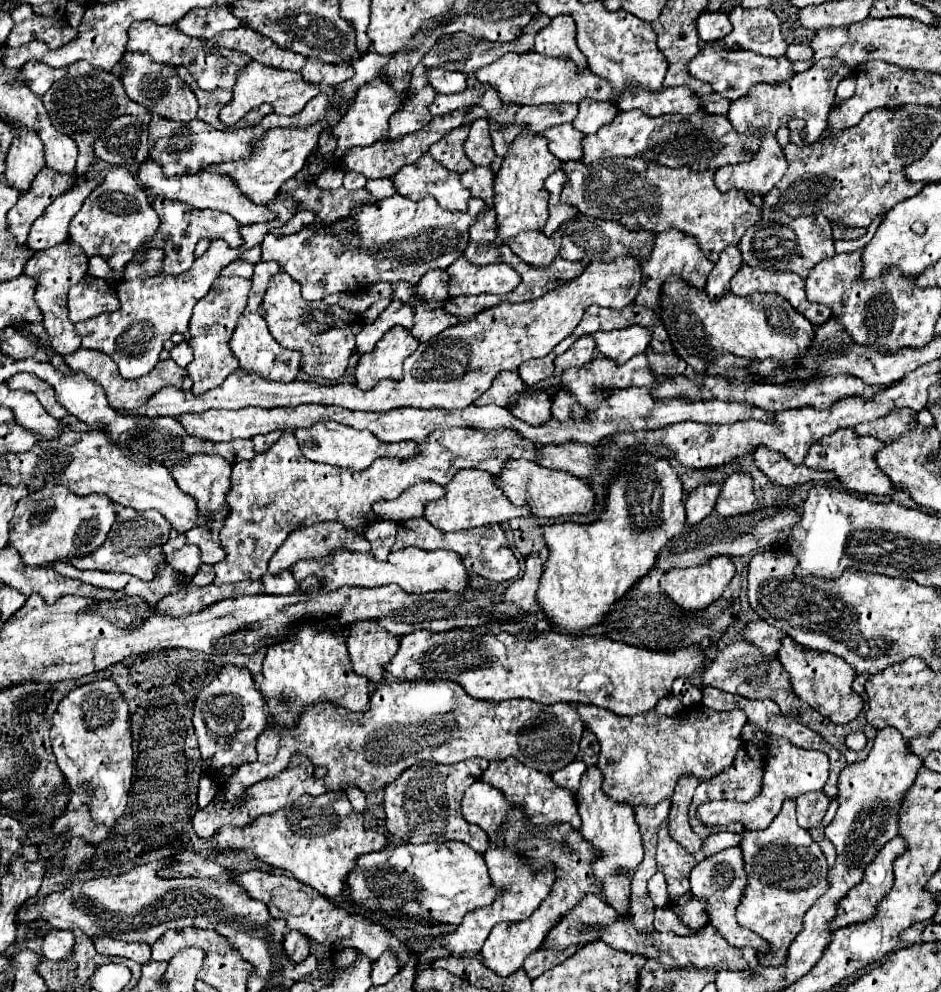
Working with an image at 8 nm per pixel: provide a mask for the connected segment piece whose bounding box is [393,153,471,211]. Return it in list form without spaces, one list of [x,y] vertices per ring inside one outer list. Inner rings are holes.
[[[427,153],[413,165],[405,165],[395,177],[395,189],[403,197],[419,201],[425,195],[433,195],[443,209],[465,211],[471,197],[459,181],[459,175],[445,169]]]

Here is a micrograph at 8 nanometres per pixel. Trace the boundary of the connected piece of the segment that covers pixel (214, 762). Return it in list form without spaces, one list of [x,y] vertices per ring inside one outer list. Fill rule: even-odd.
[[[225,665],[219,675],[197,695],[193,709],[193,727],[199,741],[203,769],[207,775],[219,775],[223,767],[241,767],[243,763],[257,761],[257,737],[265,731],[267,713],[261,691],[257,689],[251,673],[241,667]]]

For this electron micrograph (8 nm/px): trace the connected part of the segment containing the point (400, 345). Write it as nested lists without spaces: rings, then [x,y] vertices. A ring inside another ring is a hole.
[[[395,325],[385,333],[385,337],[377,343],[375,353],[361,357],[357,363],[357,387],[367,391],[381,379],[401,379],[403,377],[403,361],[409,357],[419,345],[419,339],[411,335],[409,329]]]

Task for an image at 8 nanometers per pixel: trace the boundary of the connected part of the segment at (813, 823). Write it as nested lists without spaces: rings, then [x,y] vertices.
[[[821,791],[805,793],[795,803],[797,803],[797,823],[803,829],[817,827],[829,807],[829,799]]]

